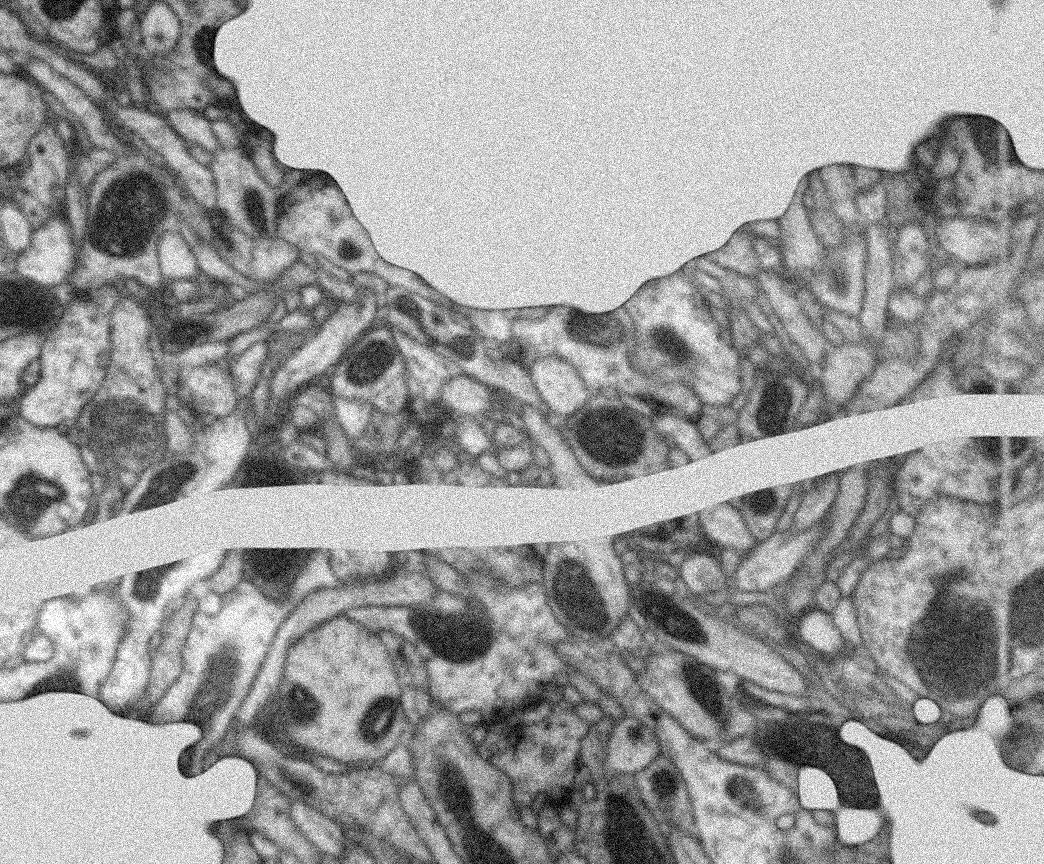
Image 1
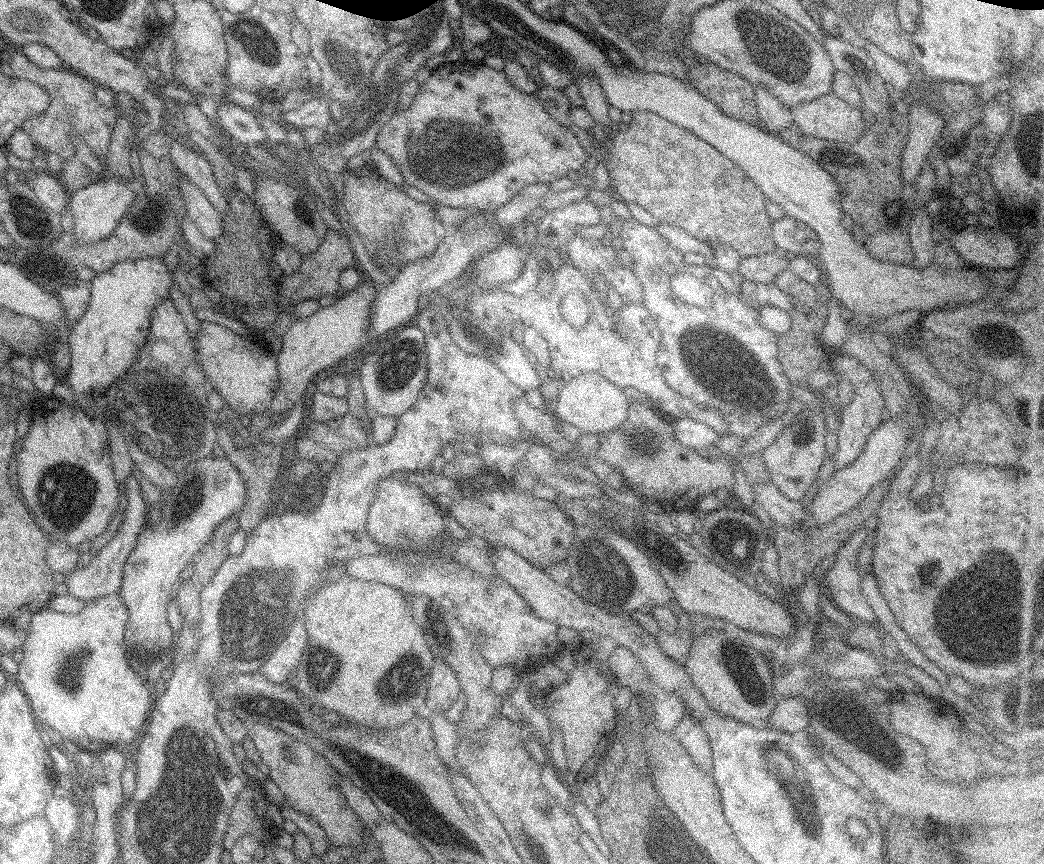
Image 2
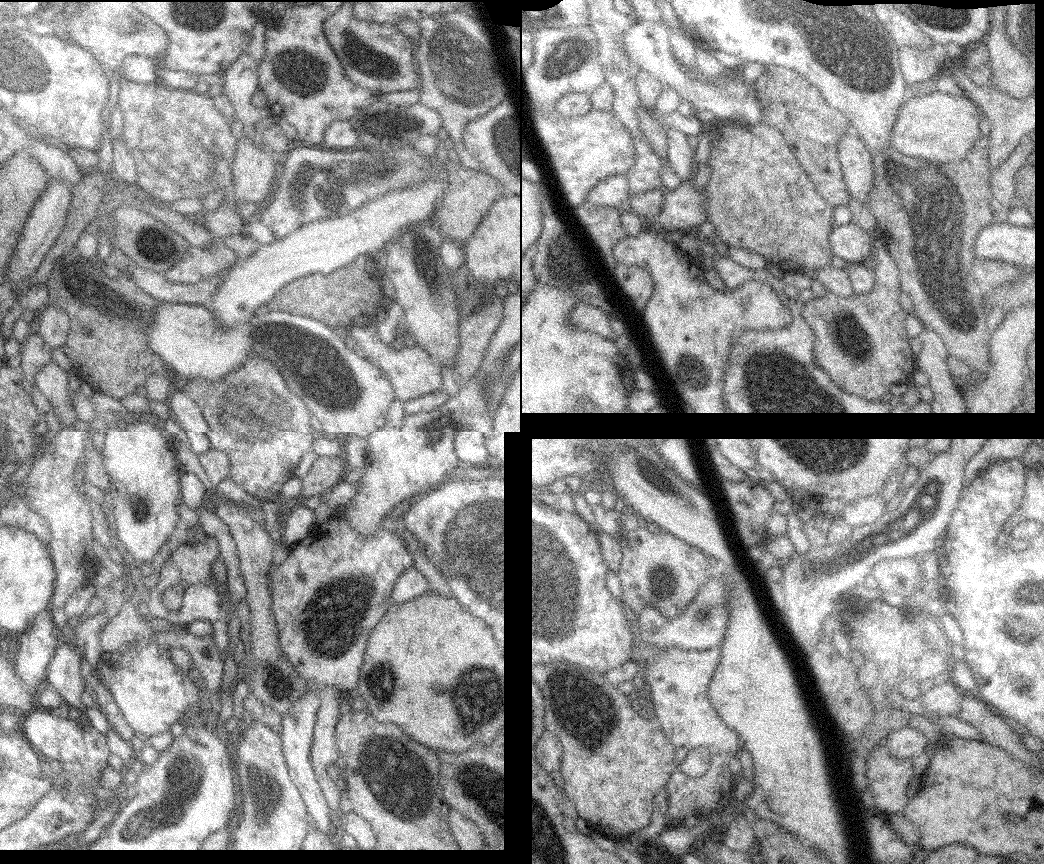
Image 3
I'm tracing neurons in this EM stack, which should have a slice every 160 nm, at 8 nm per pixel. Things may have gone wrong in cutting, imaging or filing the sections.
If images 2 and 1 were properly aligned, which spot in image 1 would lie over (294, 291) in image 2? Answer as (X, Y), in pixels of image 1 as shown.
(258, 307)

